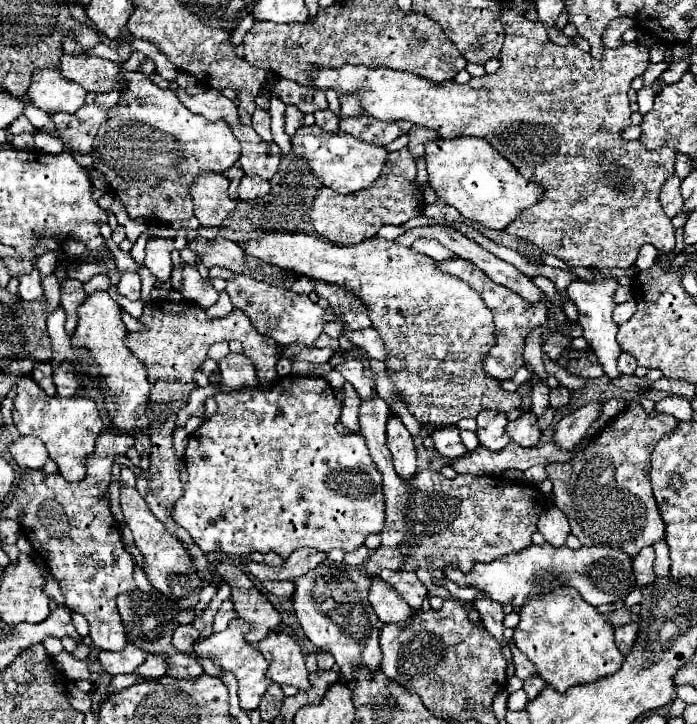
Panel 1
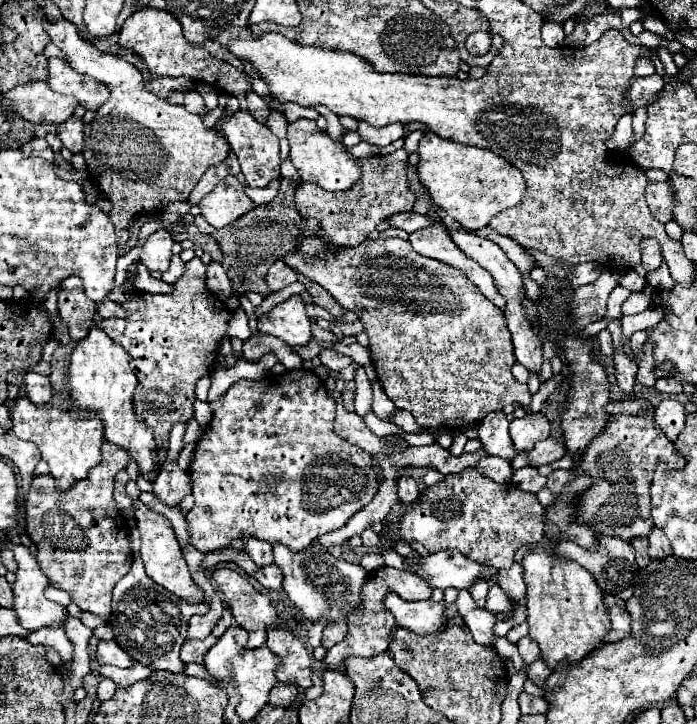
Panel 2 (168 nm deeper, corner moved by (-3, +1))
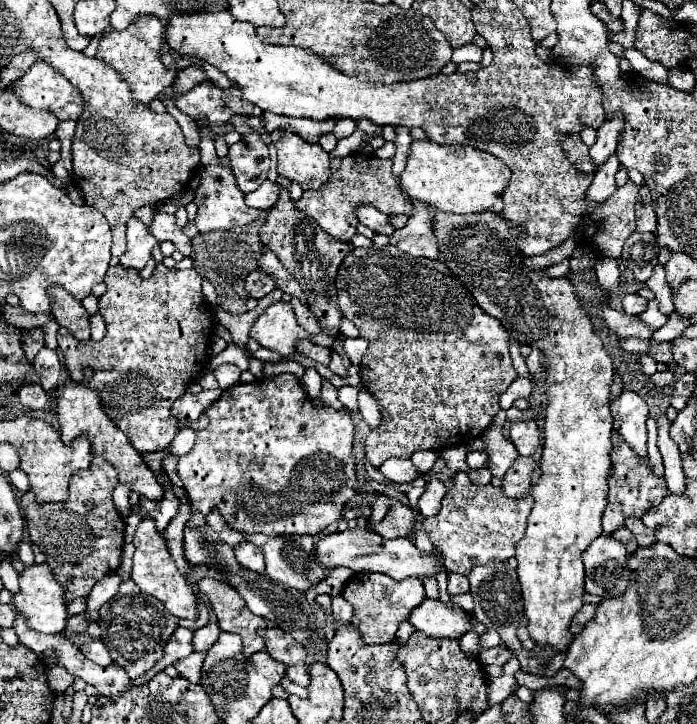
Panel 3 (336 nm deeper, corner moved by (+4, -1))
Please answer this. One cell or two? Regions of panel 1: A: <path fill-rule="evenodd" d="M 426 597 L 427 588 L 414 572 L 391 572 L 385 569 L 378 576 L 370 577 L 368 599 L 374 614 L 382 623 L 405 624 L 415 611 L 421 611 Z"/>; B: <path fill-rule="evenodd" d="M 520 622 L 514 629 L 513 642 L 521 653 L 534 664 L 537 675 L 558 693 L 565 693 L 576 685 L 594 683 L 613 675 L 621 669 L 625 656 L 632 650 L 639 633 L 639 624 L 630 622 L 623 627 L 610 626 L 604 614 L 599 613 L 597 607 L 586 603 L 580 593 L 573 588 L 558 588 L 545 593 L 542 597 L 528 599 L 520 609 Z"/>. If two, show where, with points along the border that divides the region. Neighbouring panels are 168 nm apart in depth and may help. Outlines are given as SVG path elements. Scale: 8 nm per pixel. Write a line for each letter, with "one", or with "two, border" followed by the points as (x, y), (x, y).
A: two, border (377, 576), (385, 580), (414, 611)
B: two, border (614, 628), (614, 644), (625, 655)

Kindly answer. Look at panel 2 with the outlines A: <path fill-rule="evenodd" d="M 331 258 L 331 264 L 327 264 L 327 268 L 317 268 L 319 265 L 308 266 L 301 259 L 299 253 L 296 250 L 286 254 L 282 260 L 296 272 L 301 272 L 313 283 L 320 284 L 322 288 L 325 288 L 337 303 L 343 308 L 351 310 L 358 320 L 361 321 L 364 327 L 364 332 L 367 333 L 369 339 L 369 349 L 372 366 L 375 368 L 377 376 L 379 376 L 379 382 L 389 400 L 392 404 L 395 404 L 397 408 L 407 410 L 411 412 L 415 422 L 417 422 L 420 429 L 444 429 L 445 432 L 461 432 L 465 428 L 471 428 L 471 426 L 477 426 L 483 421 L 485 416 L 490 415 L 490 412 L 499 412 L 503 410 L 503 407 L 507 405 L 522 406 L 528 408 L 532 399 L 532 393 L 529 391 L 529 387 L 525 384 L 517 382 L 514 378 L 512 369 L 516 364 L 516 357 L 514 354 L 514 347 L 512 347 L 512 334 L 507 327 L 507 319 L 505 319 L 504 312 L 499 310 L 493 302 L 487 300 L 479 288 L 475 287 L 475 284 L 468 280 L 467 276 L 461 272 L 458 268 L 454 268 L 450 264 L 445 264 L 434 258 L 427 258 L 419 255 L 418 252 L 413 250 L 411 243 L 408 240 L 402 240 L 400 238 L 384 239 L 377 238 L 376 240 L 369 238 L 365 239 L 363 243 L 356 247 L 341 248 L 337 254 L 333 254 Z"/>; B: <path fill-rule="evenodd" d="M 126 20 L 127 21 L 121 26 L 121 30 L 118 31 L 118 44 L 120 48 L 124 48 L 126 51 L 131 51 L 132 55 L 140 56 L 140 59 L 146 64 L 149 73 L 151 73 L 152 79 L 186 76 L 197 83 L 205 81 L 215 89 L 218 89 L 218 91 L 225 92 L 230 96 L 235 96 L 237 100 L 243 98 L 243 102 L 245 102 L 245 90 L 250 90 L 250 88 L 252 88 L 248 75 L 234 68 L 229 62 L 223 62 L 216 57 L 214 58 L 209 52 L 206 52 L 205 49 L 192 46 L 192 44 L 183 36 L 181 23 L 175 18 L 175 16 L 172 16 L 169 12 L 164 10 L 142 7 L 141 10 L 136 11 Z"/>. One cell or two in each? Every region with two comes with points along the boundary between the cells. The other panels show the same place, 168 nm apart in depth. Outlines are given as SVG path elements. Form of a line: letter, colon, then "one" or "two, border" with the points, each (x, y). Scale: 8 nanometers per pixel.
A: one
B: one

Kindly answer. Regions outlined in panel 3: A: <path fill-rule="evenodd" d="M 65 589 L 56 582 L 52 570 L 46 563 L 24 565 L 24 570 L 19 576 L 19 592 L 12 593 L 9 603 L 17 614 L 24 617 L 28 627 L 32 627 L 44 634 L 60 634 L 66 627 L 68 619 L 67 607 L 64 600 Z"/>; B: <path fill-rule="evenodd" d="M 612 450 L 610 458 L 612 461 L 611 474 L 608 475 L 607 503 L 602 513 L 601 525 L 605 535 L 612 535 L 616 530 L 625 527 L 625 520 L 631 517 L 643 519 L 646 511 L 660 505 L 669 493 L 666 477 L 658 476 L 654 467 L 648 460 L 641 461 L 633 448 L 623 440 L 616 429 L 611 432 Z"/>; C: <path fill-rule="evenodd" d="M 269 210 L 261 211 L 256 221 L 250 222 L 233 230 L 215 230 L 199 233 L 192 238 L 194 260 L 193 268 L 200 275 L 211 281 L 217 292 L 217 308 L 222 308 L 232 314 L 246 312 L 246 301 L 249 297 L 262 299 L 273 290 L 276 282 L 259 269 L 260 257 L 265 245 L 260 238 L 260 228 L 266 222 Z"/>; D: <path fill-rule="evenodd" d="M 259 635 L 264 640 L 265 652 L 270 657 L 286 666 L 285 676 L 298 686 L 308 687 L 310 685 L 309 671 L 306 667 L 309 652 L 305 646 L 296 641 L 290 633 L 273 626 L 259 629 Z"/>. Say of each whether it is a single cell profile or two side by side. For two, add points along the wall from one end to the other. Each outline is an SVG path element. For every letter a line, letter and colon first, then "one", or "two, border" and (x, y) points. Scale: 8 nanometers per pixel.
A: one
B: one
C: two, border (258, 269), (253, 270), (244, 279), (244, 288), (249, 296)
D: one

